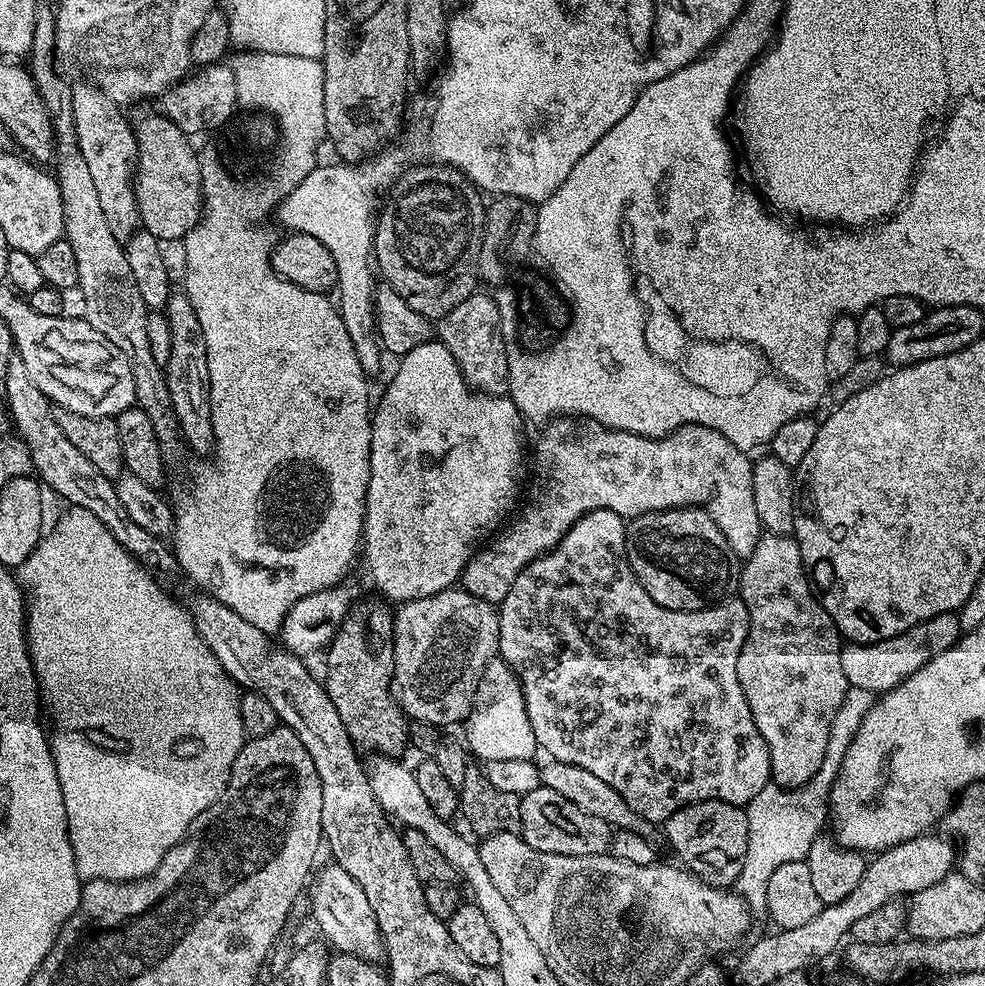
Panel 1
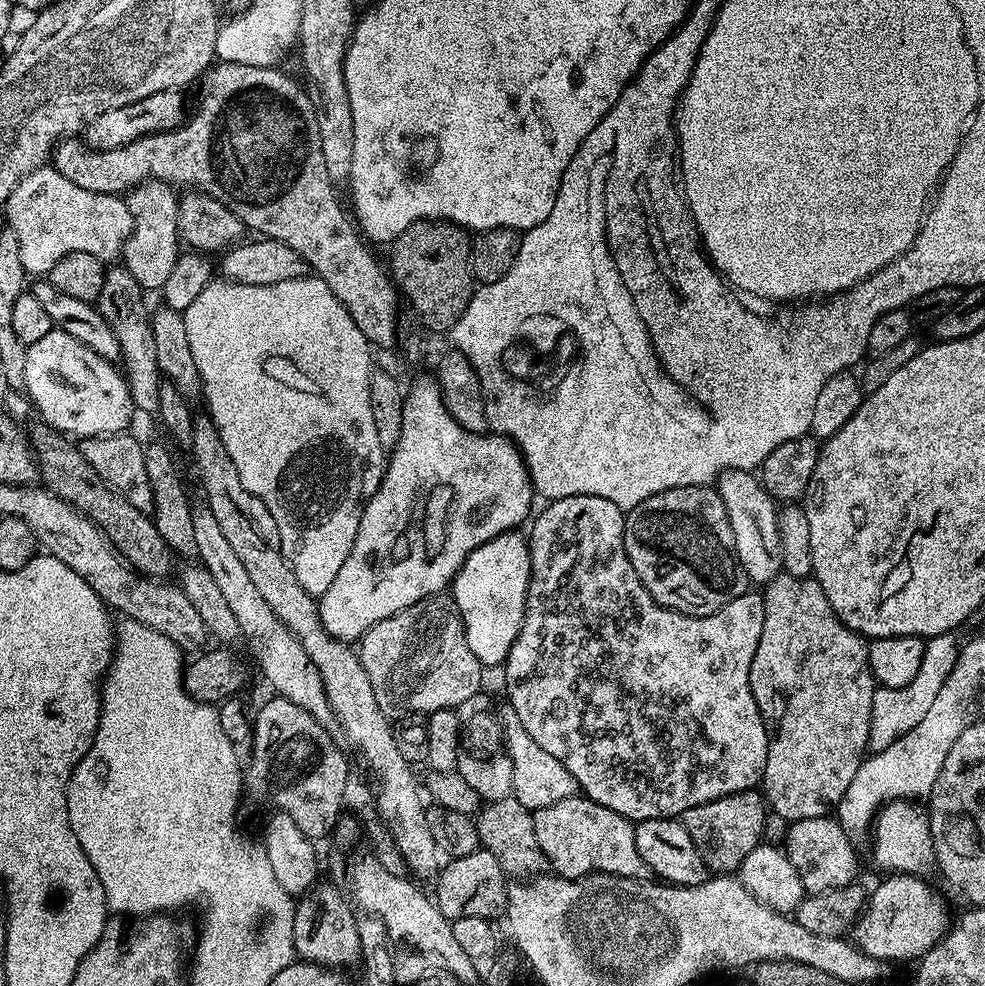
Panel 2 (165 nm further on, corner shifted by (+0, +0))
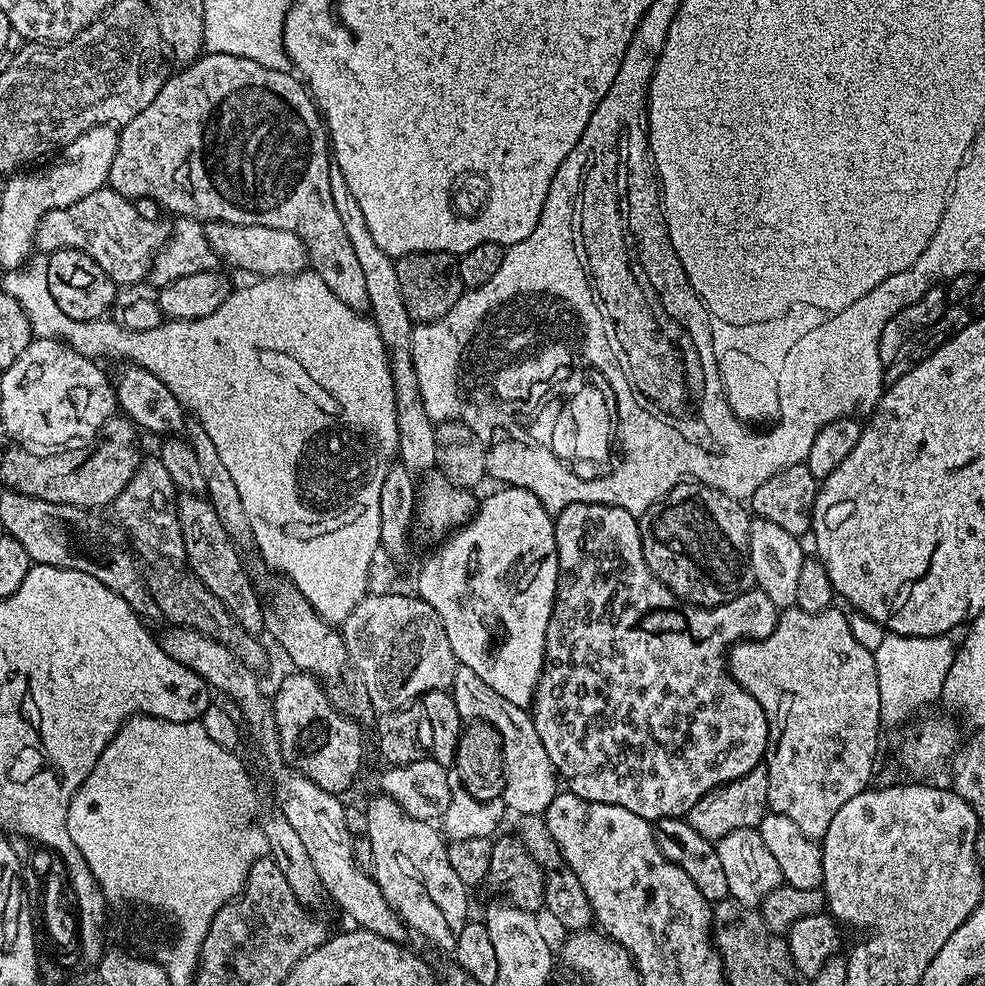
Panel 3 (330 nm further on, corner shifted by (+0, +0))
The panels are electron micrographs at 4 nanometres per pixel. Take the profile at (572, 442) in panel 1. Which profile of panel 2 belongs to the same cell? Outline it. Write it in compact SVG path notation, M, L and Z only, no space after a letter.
M730 468L718 477L718 491L726 506L730 526L734 530L736 553L753 585L769 584L782 571L782 550L778 538L777 501L764 489L764 485L752 472Z

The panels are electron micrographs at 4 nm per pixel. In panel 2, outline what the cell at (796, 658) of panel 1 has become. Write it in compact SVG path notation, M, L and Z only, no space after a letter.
M781 571L779 576L774 577L769 584L763 585L762 595L764 598L764 621L762 622L762 638L758 638L758 650L754 654L754 662L750 662L750 690L754 694L754 702L758 706L760 711L760 717L765 722L770 722L767 725L768 729L768 757L766 758L766 766L764 767L764 775L762 777L762 795L766 801L767 807L772 808L781 816L779 819L784 822L791 822L794 820L801 820L802 818L818 818L819 816L829 815L835 809L836 805L840 803L842 794L846 794L846 786L850 786L850 782L854 779L854 774L858 774L858 766L861 760L866 755L866 749L868 748L868 735L872 729L872 703L874 702L874 694L878 687L878 683L875 677L869 672L868 664L868 647L865 637L861 636L859 632L850 630L840 619L834 614L834 610L830 606L830 602L826 598L826 594L822 590L822 586L814 579L806 576L791 576L789 572Z

